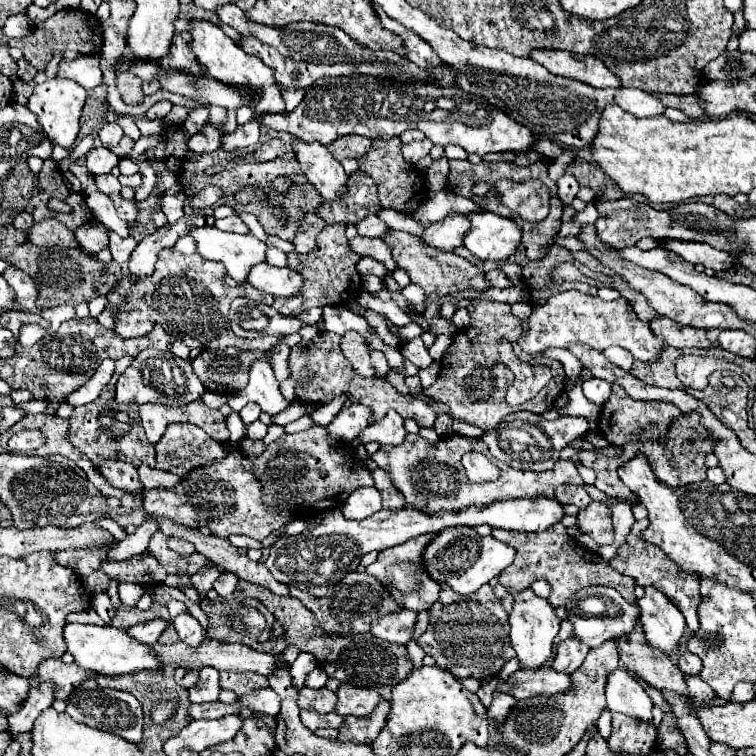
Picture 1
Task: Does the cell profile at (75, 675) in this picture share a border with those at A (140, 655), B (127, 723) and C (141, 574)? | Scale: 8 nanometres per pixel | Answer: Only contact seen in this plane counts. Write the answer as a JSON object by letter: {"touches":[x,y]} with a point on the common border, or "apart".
{"A":{"touches":[85,668]},"B":{"touches":[80,684]},"C":"apart"}

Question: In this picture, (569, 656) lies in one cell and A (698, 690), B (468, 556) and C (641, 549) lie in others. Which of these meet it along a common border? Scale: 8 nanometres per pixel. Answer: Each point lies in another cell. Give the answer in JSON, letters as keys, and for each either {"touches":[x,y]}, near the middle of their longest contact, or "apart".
{"A":"apart","B":"apart","C":"apart"}

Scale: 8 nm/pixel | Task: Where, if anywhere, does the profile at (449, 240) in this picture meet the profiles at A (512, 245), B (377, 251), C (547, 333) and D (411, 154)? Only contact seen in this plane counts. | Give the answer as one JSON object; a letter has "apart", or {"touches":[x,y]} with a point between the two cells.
{"A":{"touches":[467,230]},"B":"apart","C":"apart","D":"apart"}

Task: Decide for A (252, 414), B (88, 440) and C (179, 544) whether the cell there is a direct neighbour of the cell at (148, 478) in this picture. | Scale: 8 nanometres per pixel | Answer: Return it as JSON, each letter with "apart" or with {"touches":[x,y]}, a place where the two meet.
{"A":"apart","B":{"touches":[146,464]},"C":"apart"}

